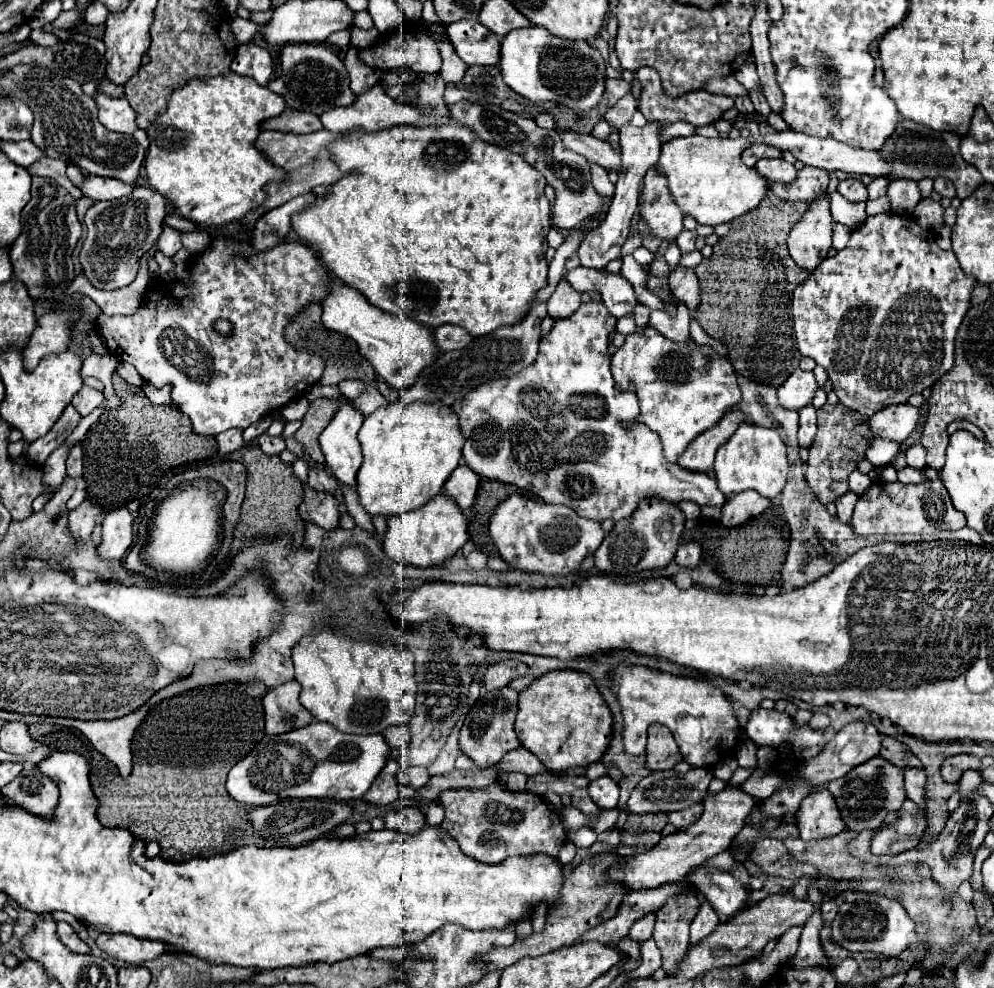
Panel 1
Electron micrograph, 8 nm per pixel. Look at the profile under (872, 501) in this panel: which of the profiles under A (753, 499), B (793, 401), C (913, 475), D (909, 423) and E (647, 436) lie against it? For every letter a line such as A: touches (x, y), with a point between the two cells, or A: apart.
A: apart
B: apart
C: touches (911, 483)
D: apart
E: apart

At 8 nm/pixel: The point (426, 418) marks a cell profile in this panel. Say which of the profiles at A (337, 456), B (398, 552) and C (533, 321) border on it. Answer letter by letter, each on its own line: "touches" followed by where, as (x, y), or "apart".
A: touches (362, 451)
B: touches (415, 509)
C: touches (425, 402)

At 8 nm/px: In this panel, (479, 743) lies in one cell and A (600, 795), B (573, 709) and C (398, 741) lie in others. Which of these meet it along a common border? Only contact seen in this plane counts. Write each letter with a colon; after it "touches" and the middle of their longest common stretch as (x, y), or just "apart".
A: apart
B: touches (515, 719)
C: apart

